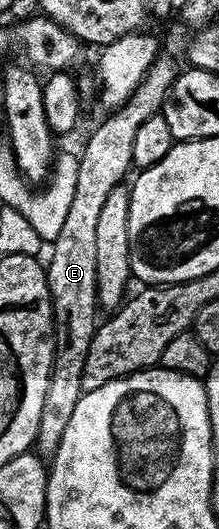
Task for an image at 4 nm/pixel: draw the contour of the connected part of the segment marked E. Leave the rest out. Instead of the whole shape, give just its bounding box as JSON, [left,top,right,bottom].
[34,55,180,454]

